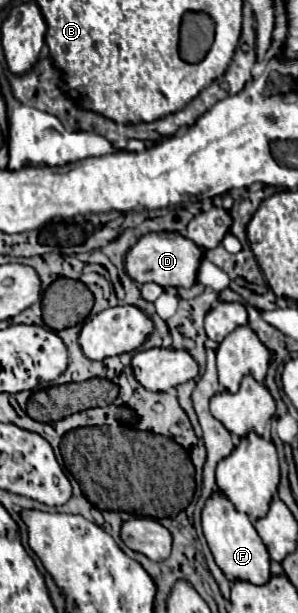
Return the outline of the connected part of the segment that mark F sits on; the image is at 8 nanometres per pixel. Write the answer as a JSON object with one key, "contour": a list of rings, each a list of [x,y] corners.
{"contour":[[[215,490],[215,494],[205,502],[205,508],[201,512],[201,524],[207,544],[213,552],[213,558],[229,580],[237,578],[237,580],[249,580],[253,584],[265,584],[269,580],[271,574],[269,552],[263,540],[259,538],[253,520],[245,512],[237,512],[223,492]]]}

